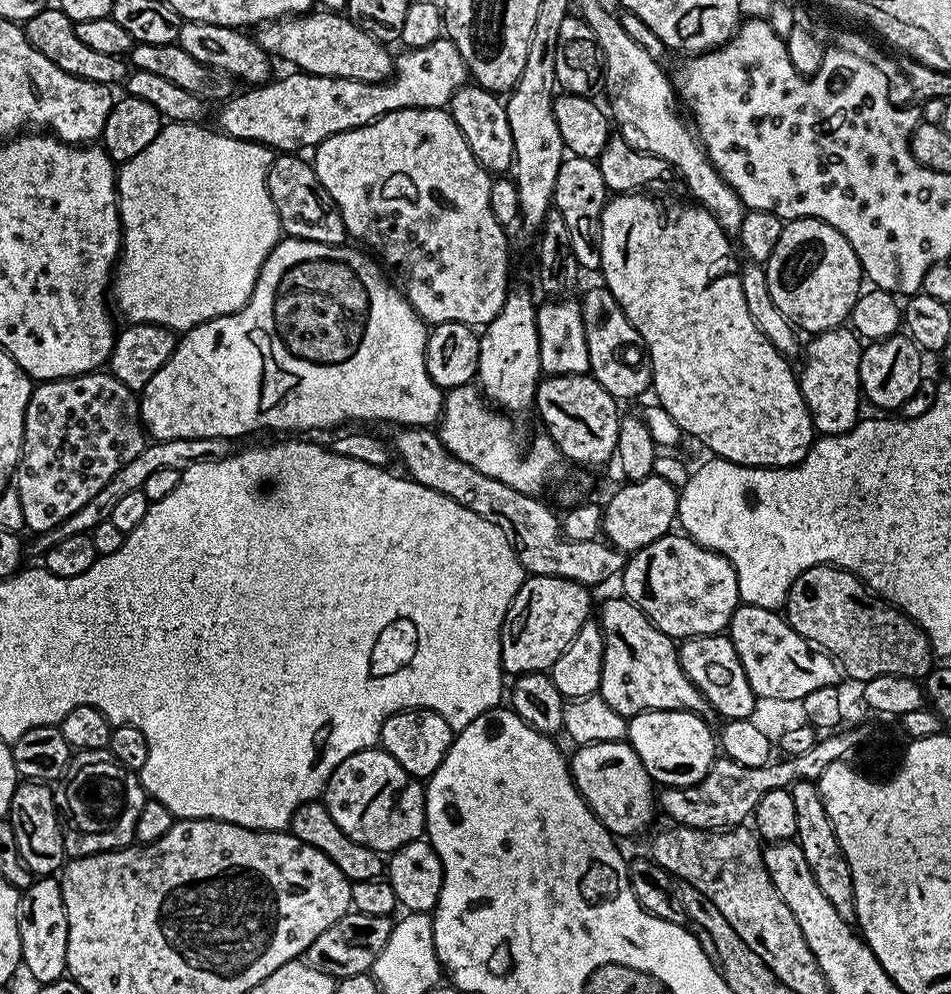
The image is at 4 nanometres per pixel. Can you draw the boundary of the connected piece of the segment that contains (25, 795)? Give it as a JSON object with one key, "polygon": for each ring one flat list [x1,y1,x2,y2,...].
{"polygon":[[24,780,23,782,17,783,16,789,14,790,14,794,12,795,12,801,10,802,10,806,8,807,8,814,7,814,7,821,9,826,14,830,14,839,18,842,18,854,22,854,22,858,24,859,25,866,33,872,37,877,41,876,51,876,53,874,59,873,61,869,63,869,66,863,66,855,64,856,64,852,66,853,66,836,65,833,62,831,60,833,60,820,62,824,62,816,61,813,58,811,58,800,52,797,52,792,47,783,44,782,37,782,35,780]]}

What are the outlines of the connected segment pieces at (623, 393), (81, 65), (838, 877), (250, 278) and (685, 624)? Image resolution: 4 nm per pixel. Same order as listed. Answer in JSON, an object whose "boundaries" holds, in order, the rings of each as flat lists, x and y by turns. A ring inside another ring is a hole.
{"boundaries":[[[603,286,592,288,579,301,586,346,588,366,592,375,617,401,624,402,631,396,640,396,649,391,652,382,652,363,648,357,648,347,634,330,634,326,624,316,622,306]],[[59,6,44,8,38,14,34,14,34,18,23,21,22,27,24,36,34,46,34,50,46,54,46,58,50,58,54,66,66,70,66,74,74,74,83,80,109,86,123,85,130,75,130,68,124,56,102,54,98,50,90,50,86,42,78,42,74,21]],[[798,780,790,791,794,798,796,815,795,843,800,845,802,854,806,854,806,866,810,866,810,874,814,874,814,882,818,882,822,894,830,898,830,906,834,906,834,910,838,910,838,914,842,914,844,920,851,921,856,914,854,878,842,854,842,846,834,834,834,826,826,814,826,806,820,797,819,787,813,781]],[[168,122,160,129,160,133,142,150,142,154,134,154,134,158,123,161,118,168,118,203,120,205,120,227,122,229,122,251,114,269,114,296,120,308,129,317,129,321,137,324,160,324,170,328,177,334,183,334,197,324,205,324,219,316,231,316,239,312,248,303,250,294,256,285,260,268,272,252,272,247,282,236,280,219,274,210,274,202,268,189,268,167,272,165,274,152,263,144,253,144,250,140,235,140,224,135,223,131,211,132,208,128,199,128,196,122]],[[676,535,658,538,627,557,623,595,652,619,654,627,677,641,723,633,741,603,736,572,719,552,703,548,687,535]]]}

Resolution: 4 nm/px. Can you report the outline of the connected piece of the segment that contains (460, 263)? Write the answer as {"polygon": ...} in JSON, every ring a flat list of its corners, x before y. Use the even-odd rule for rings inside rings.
{"polygon":[[403,108,397,112,387,112,385,116,379,116,377,120,372,120,369,124,362,125,361,128,355,128,349,132,339,132,326,138,320,144,315,145,314,152,316,152,316,160,314,159,316,173,322,186,326,186,330,198,336,203,342,214,345,233,351,239,353,236,354,239,361,240,361,242,356,242,375,253,389,269,391,269,390,267,396,268,397,274,400,275,399,283,402,285,402,291,408,303,425,325,435,326,446,322,458,322,469,326,477,326,476,324,486,326,496,317,510,293,510,287,508,287,508,240,504,237,506,228,496,220,491,212,490,192,493,177,474,158,462,130,458,130,458,126,444,108]]}

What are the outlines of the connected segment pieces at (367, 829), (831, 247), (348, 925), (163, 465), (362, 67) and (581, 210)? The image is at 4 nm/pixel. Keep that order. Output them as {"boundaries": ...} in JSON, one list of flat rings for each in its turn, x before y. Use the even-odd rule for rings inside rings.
{"boundaries":[[[365,746,361,752,348,753,332,770,324,786,322,803,330,810,330,818,354,842,381,854,391,854,425,835,424,790,425,785,402,770,383,748]],[[789,220,785,223,782,235,778,237,778,246,774,246,774,254,766,262,770,298,774,298,774,306,801,333,815,334,828,332,832,328,841,327,851,317,854,302,862,291,862,273,860,259,854,254,850,242,821,220]],[[350,910,342,918,338,918,334,926,322,930,322,934,314,938,312,945,304,952,303,959,311,968,316,968,333,978,368,972,374,961,380,958,381,952,387,949,393,927,393,921,387,916]],[[174,438,145,443,142,454,123,464,118,474,114,474,114,478,110,478,110,482,106,482,106,486,102,486,102,490,98,490,98,494,94,494,94,498,90,498,90,502,86,502,82,510,78,510,78,514,70,514,70,518,66,518,66,522,62,522,54,530,39,533,33,539,36,540,32,544,33,550,36,554,43,554,46,550,50,550,50,546,54,546,54,542,62,542,62,538,70,538,70,534,91,533,92,529,102,522,112,519,115,504,125,494,143,488,146,478,150,478,150,474,155,474,157,470,183,472,185,468,194,466,198,462,218,462,222,458,233,455,232,444,233,441,229,438]],[[312,10,304,14,296,14,291,18,281,18,275,22,268,22,259,29,258,42,264,51,273,58,285,56,301,72,309,72,315,76,337,76,351,80,363,80,366,84,384,82,393,75,394,56,387,52,385,45,376,37,360,29,356,23,348,19,347,15,336,10]],[[569,155,562,160,557,174,553,205,566,221,566,230,570,233,575,260,585,271,593,270,594,272,600,267,600,220,601,211,607,200,608,196,597,161,574,155]]]}

